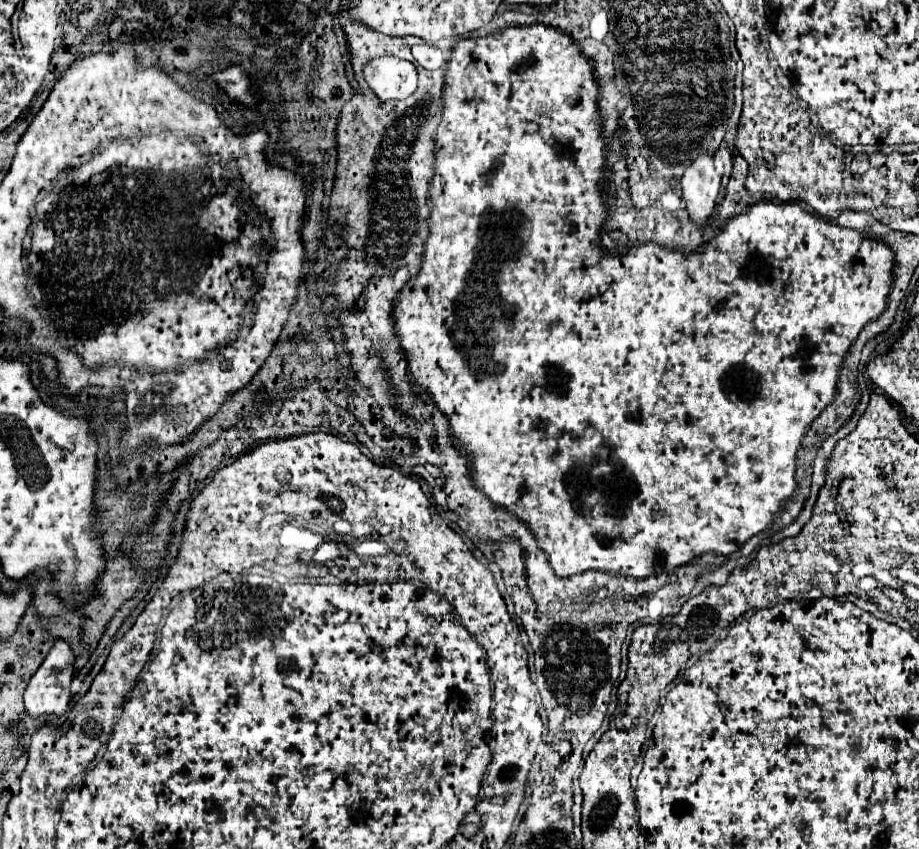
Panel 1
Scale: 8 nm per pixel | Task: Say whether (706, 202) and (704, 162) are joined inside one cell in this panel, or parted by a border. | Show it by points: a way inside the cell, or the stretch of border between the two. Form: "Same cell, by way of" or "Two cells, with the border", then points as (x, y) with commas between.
Same cell, by way of (705, 201)

